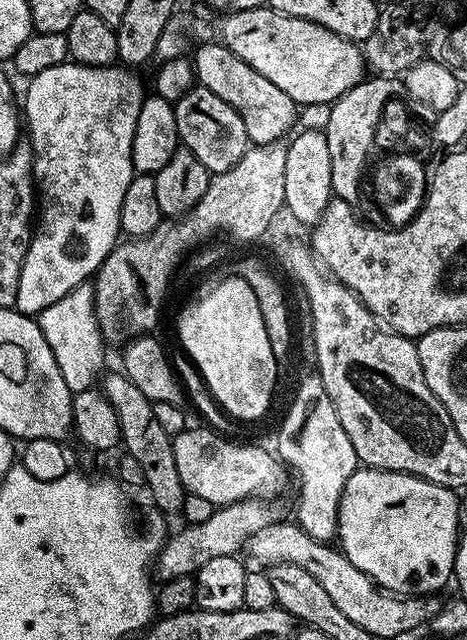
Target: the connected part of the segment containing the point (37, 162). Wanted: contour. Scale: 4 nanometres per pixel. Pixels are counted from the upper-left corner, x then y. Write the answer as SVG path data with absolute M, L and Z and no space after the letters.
M66 60L55 68L46 68L44 72L32 75L37 81L37 114L33 114L33 122L27 127L28 141L33 148L33 180L39 191L39 221L36 223L33 239L29 242L27 256L19 272L19 292L17 293L16 310L21 314L38 316L55 300L62 300L77 285L88 283L96 275L103 260L118 245L121 234L119 208L123 208L123 196L135 176L133 169L133 142L125 142L125 134L113 134L113 86L117 82L109 82L109 66L80 66L79 63Z

